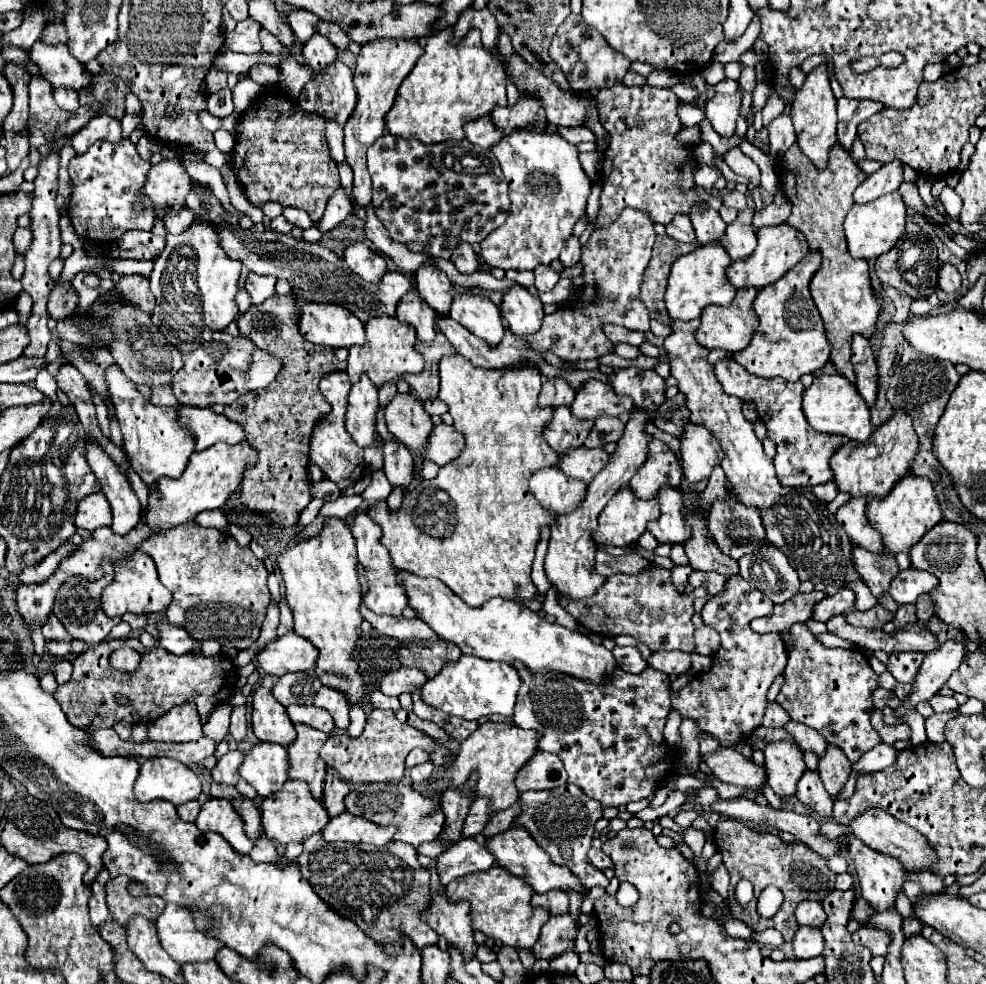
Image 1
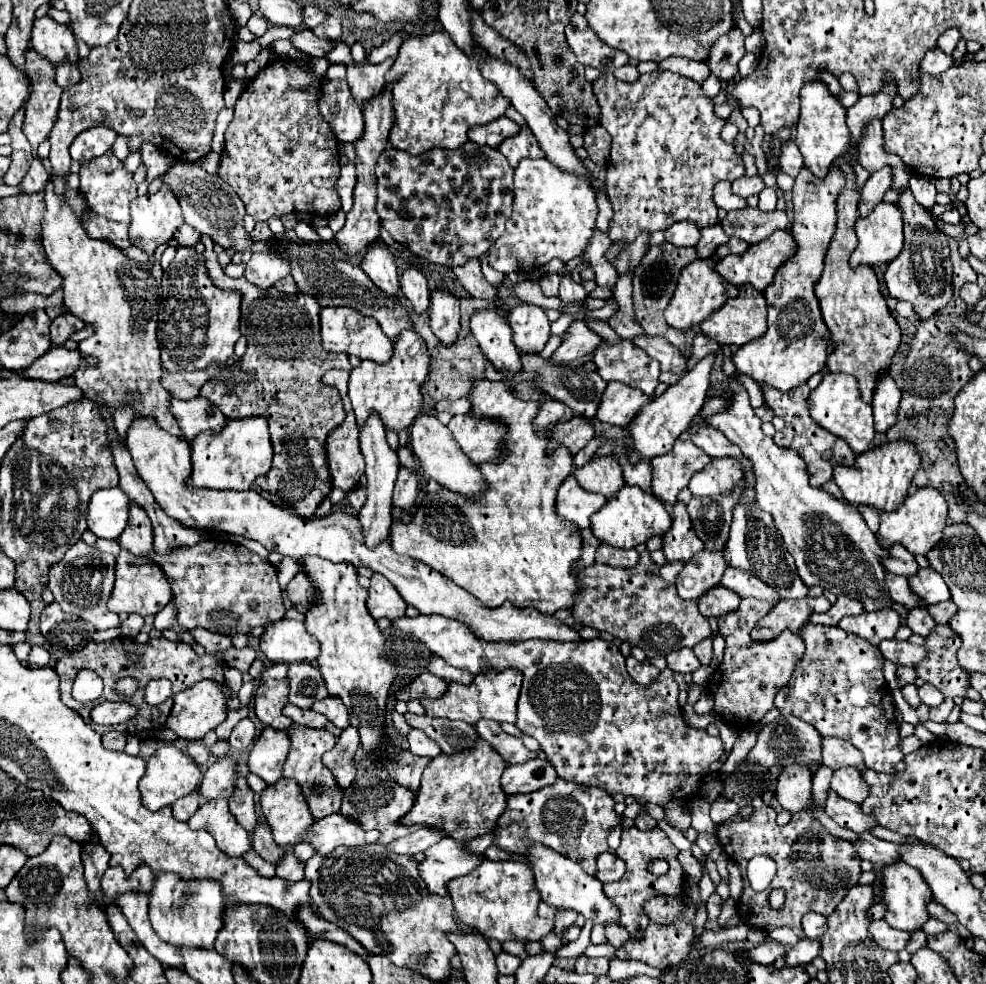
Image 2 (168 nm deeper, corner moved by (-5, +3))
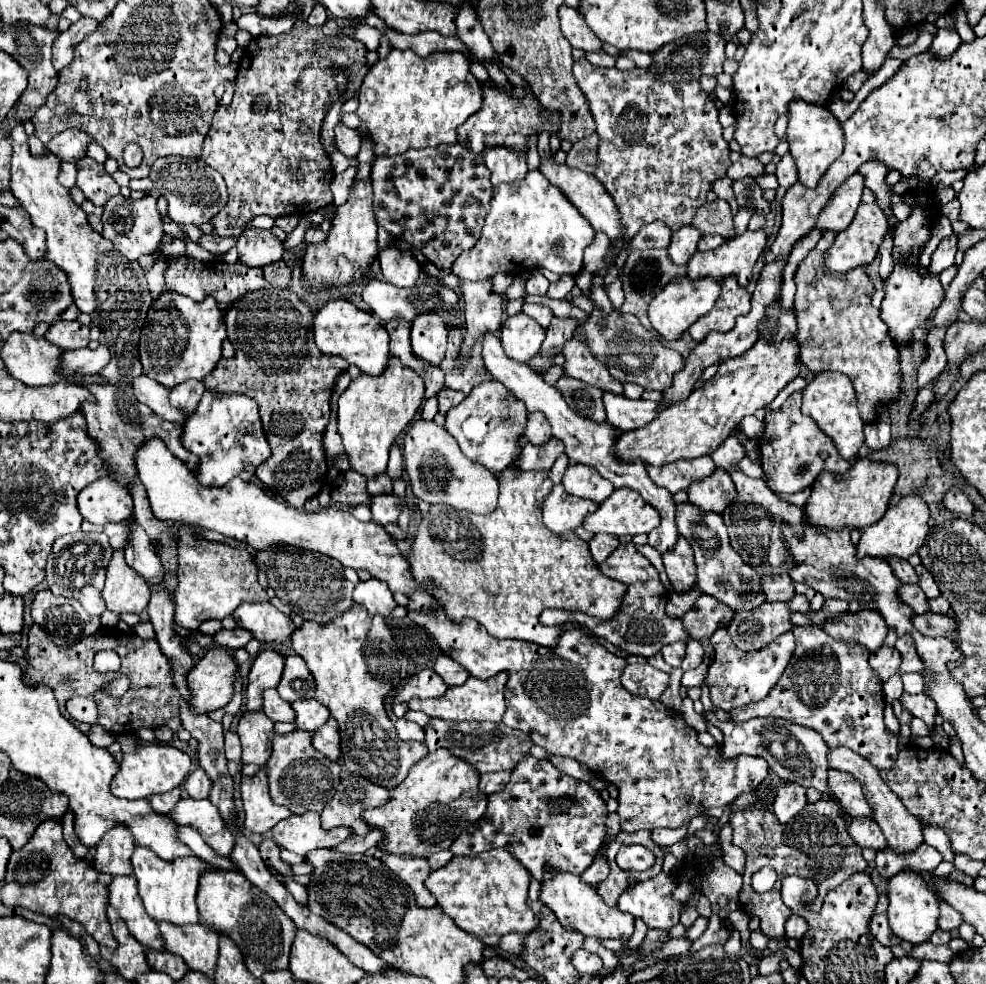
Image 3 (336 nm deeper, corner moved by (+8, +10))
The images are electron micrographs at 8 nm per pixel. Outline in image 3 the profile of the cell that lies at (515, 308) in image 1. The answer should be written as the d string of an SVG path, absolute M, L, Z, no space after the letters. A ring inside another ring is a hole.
M526 313L508 317L500 333L506 355L518 363L528 363L532 357L536 357L546 337L546 329Z

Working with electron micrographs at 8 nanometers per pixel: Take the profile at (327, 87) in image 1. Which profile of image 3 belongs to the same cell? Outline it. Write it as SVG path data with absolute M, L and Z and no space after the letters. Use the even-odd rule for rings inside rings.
M336 125L336 145L344 157L354 159L360 151L360 143L362 143L362 137L358 137L358 133L354 129Z

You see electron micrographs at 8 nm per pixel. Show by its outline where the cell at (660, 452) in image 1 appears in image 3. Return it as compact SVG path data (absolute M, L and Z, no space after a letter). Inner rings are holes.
M698 457L694 461L674 461L664 467L646 467L650 479L668 489L670 493L686 491L692 481L702 481L710 477L716 469L712 457Z

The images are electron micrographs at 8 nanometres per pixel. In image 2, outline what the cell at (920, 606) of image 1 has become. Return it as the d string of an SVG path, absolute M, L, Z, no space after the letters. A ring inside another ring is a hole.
M947 600L947 602L939 602L939 604L931 604L931 606L927 606L927 610L937 624L947 624L947 620L955 614L955 604L951 600Z

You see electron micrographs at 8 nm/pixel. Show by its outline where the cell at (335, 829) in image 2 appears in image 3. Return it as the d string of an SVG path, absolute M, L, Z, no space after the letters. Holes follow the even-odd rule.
M306 813L306 815L290 815L282 819L272 829L272 839L288 851L306 855L314 849L330 849L338 843L346 841L354 833L350 829L332 829L324 831L320 829L320 815L318 813Z

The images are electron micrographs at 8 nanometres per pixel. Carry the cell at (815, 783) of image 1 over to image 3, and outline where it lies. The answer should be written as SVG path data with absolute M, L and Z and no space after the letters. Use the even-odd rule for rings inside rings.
M846 817L846 821L848 821L850 835L854 837L854 841L860 847L868 847L868 849L874 849L874 851L886 849L886 837L878 829L876 821L854 821L852 817Z

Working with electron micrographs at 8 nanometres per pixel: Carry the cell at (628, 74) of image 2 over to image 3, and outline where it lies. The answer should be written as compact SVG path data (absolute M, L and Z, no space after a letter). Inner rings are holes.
M588 51L586 53L586 59L590 61L590 63L594 63L594 65L598 65L598 67L614 67L614 63L616 63L616 57L612 57L612 55L608 55L606 51Z

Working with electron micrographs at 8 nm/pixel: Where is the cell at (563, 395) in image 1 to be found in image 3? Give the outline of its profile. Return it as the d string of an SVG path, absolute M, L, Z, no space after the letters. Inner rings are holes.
M530 413L528 415L528 425L526 425L524 437L526 437L526 441L530 441L536 447L544 445L552 437L550 423L542 417L542 413Z

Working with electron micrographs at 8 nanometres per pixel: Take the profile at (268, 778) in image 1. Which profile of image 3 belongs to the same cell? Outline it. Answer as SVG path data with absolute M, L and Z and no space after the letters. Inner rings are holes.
M246 711L238 721L238 737L242 741L242 761L264 765L270 757L270 737L274 723L262 711Z

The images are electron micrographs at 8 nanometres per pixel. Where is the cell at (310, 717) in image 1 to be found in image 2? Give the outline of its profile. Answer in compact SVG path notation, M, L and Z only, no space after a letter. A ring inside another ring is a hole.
M287 704L287 706L283 708L283 714L289 716L293 722L305 724L305 726L311 726L311 728L325 728L325 726L329 724L327 716L321 716L321 714L315 712L315 710L301 710L301 708L293 706L293 704Z

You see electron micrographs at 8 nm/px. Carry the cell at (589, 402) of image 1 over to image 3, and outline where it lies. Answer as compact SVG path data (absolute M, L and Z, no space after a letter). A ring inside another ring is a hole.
M604 393L604 407L608 423L612 423L620 431L640 429L658 415L658 405L654 401L644 401L644 399L630 401L622 395L612 395L612 393Z

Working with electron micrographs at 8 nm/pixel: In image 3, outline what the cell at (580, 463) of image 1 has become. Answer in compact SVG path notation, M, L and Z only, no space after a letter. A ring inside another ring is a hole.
M570 465L564 473L562 485L566 493L592 499L596 503L602 503L614 491L614 485L610 485L610 481L604 477L598 477L598 471L590 469L588 465Z

